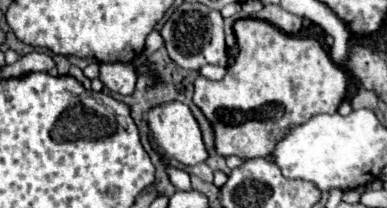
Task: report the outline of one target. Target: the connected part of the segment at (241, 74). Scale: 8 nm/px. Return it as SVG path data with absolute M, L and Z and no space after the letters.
M244 18L234 24L234 34L238 42L238 58L228 68L226 76L218 82L198 76L194 82L196 106L204 112L214 130L214 148L220 156L240 156L242 160L266 158L272 154L274 146L288 134L290 128L308 122L316 114L334 114L348 92L348 74L336 66L326 52L326 48L314 38L298 38L280 32L276 26Z

